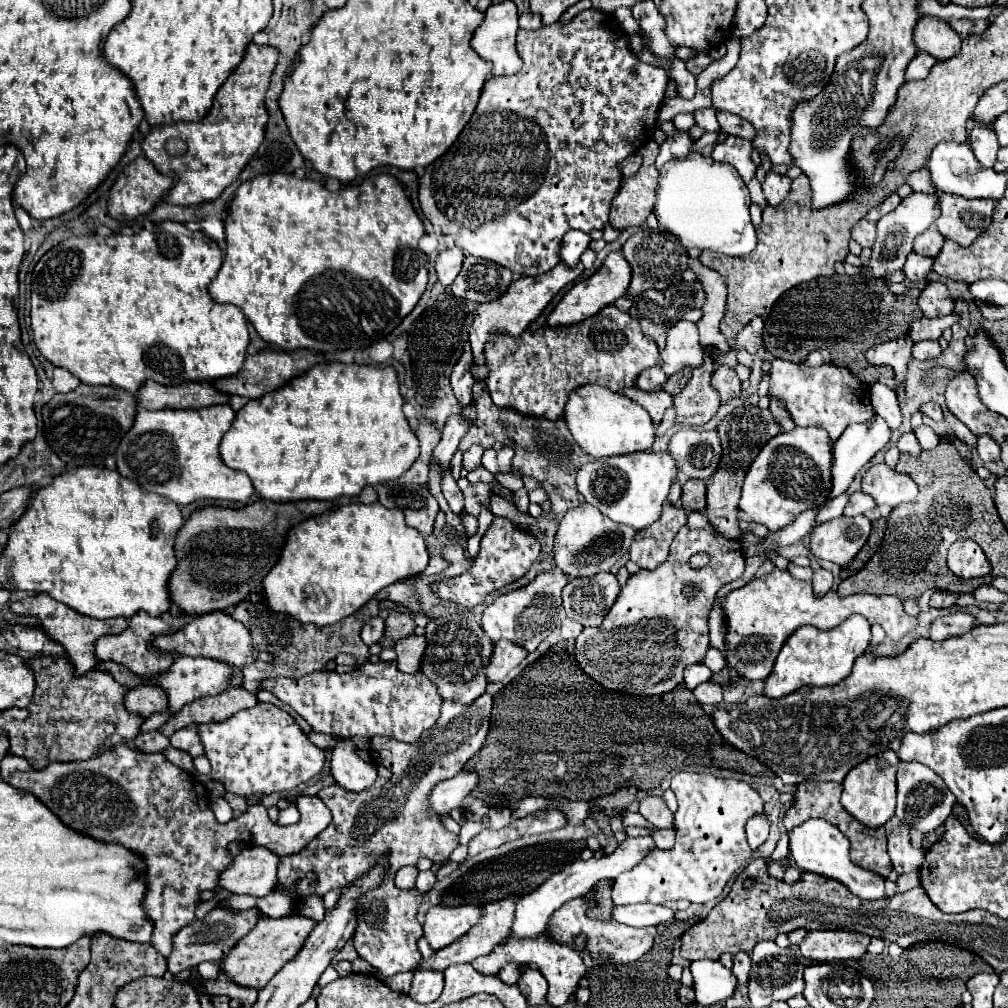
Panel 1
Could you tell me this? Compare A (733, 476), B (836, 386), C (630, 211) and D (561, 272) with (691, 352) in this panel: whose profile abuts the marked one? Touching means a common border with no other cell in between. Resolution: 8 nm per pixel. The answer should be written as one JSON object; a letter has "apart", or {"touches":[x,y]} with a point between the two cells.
{"A":"apart","B":"apart","C":"apart","D":"apart"}

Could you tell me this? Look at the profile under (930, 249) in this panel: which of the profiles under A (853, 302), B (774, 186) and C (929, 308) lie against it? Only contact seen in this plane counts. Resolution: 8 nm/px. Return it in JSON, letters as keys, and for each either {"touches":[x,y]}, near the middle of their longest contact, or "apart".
{"A":"apart","B":"apart","C":"apart"}

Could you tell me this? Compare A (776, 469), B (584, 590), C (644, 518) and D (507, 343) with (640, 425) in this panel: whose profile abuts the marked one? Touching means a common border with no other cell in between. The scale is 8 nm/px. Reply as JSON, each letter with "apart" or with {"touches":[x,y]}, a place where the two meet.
{"A":"apart","B":"apart","C":{"touches":[622,454]},"D":{"touches":[586,384]}}

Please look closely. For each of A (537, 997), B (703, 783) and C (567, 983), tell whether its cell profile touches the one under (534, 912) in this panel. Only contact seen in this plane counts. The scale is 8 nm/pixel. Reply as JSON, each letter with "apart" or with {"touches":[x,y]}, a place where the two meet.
{"A":"apart","B":{"touches":[635,865]},"C":{"touches":[528,936]}}

